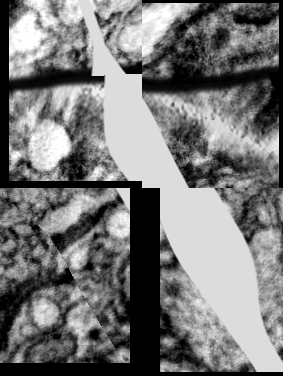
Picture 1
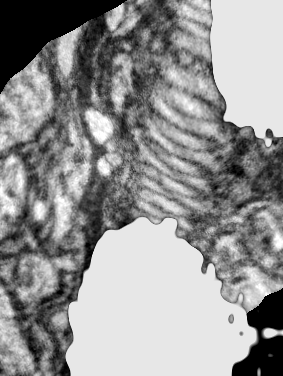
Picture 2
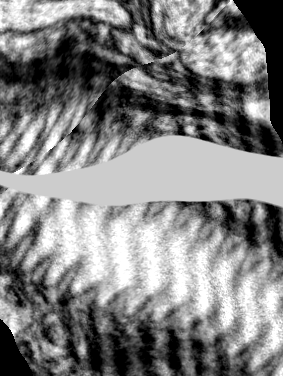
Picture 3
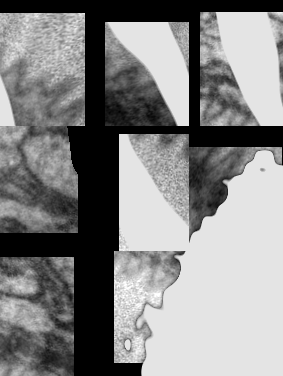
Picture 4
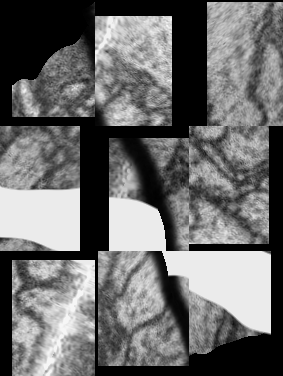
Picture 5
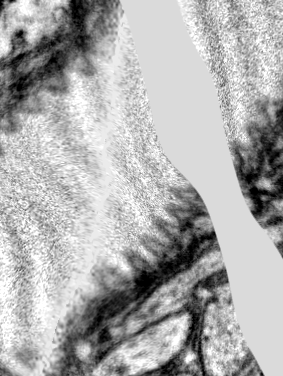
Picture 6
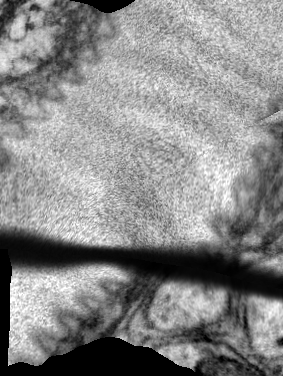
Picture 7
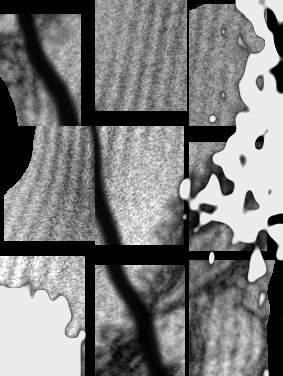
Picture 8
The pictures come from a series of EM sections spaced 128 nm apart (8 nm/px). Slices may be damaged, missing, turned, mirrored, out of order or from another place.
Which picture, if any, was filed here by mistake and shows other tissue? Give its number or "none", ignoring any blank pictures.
5

